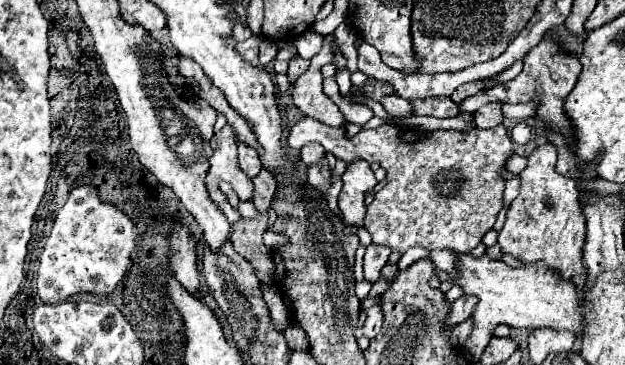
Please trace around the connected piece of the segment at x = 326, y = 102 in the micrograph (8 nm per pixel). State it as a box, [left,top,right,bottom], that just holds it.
[293,35,345,127]

